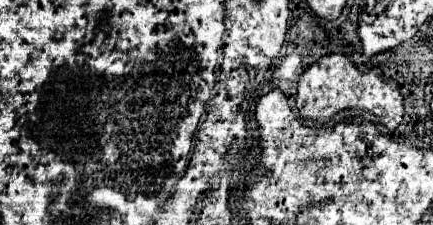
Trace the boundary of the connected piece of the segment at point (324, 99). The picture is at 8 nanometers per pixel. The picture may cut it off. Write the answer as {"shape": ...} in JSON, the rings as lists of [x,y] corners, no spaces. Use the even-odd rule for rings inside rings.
{"shape":[[[341,52],[325,54],[315,64],[305,68],[297,88],[297,108],[303,118],[327,122],[335,112],[343,108],[363,108],[373,112],[387,130],[395,130],[403,116],[403,96],[393,78],[387,78],[379,66],[369,72],[359,72],[357,66]]]}

